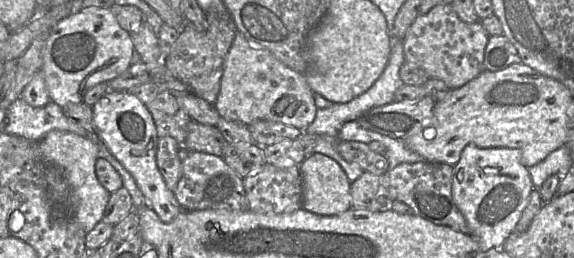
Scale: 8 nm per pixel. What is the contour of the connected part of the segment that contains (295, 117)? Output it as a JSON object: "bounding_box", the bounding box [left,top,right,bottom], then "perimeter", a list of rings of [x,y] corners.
{"bounding_box":[214,31,316,132],"perimeter":[[[237,31],[224,63],[220,91],[214,103],[220,117],[244,125],[267,120],[304,132],[316,116],[314,98],[304,74],[284,65],[267,49],[252,46]]]}

